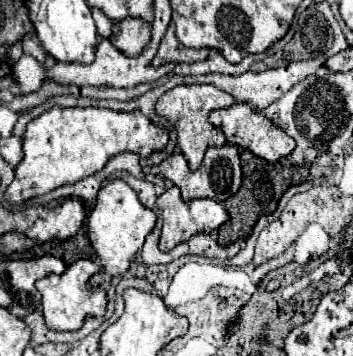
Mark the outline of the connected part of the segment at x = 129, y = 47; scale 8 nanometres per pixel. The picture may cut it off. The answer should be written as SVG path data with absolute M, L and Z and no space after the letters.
M132 17L124 19L114 25L110 41L124 55L138 55L150 41L150 23Z

